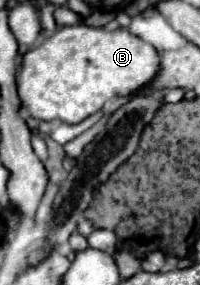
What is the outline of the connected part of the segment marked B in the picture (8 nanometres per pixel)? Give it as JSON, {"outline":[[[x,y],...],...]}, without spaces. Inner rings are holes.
{"outline":[[[76,24],[58,28],[54,36],[46,38],[40,46],[28,50],[22,56],[22,64],[16,74],[16,84],[22,108],[26,108],[32,118],[44,122],[62,120],[66,124],[78,124],[90,114],[98,112],[114,94],[128,96],[134,94],[138,88],[146,86],[154,78],[154,72],[158,72],[158,52],[152,44],[140,40],[138,36],[132,36],[128,30],[106,32],[86,24]]]}

